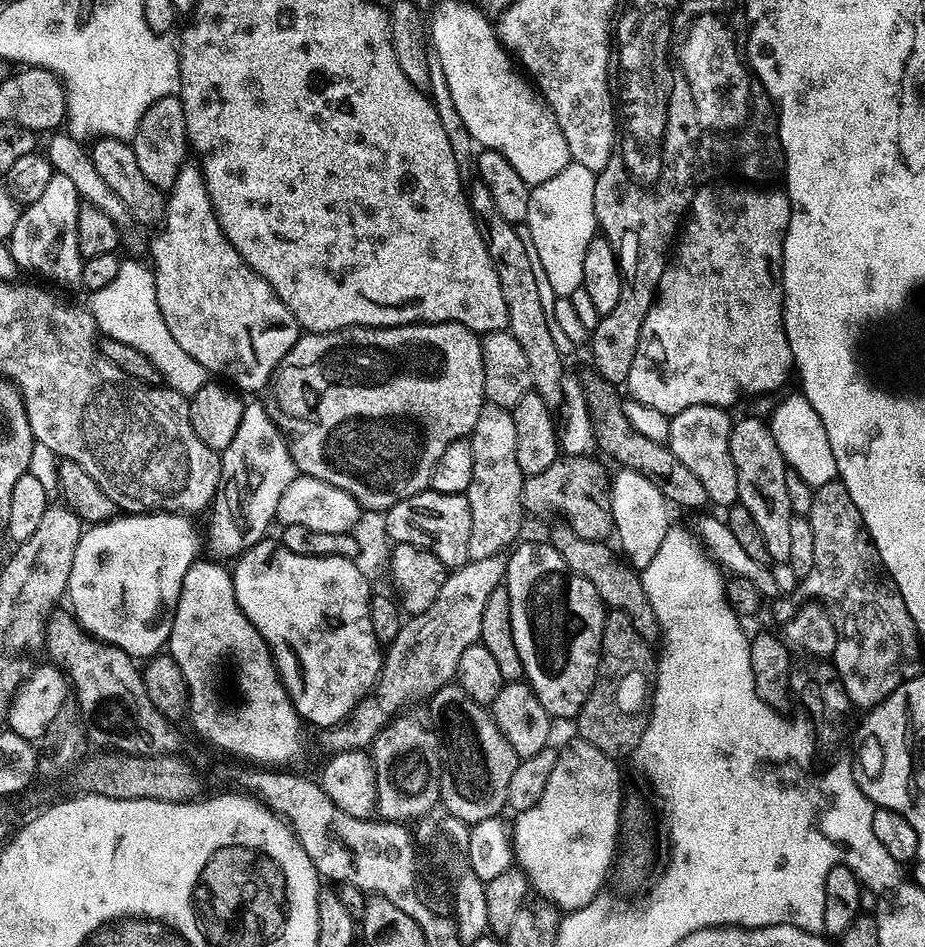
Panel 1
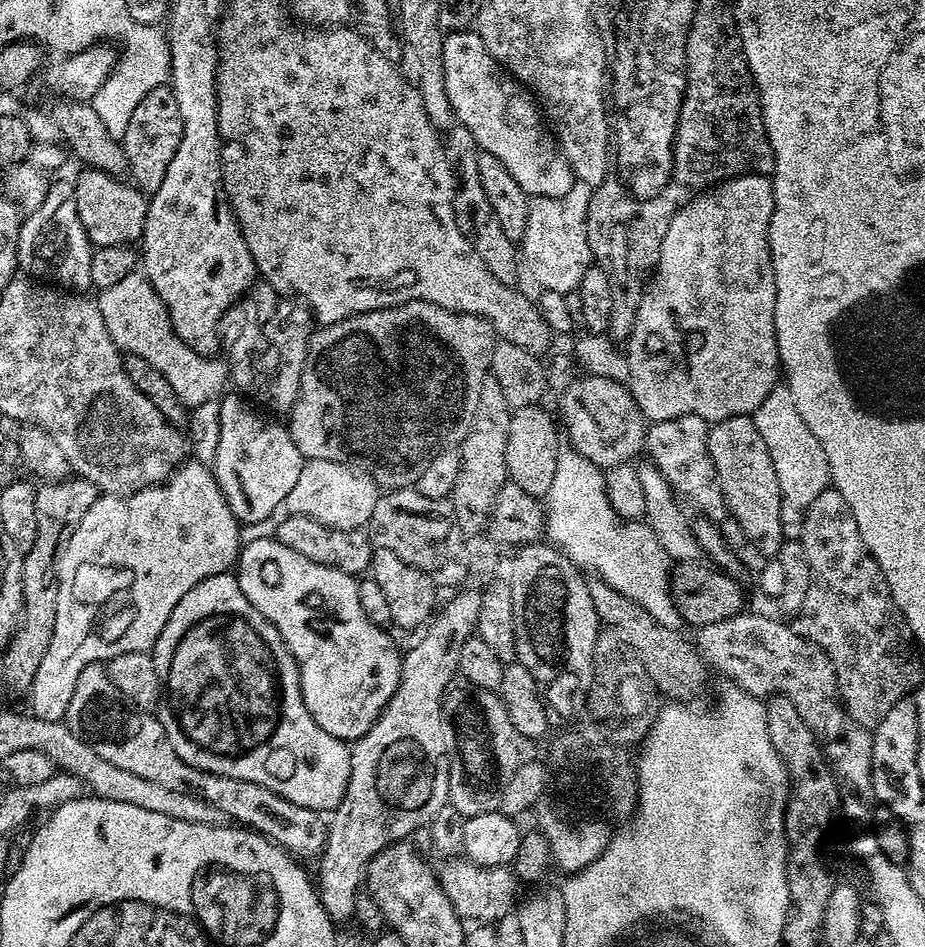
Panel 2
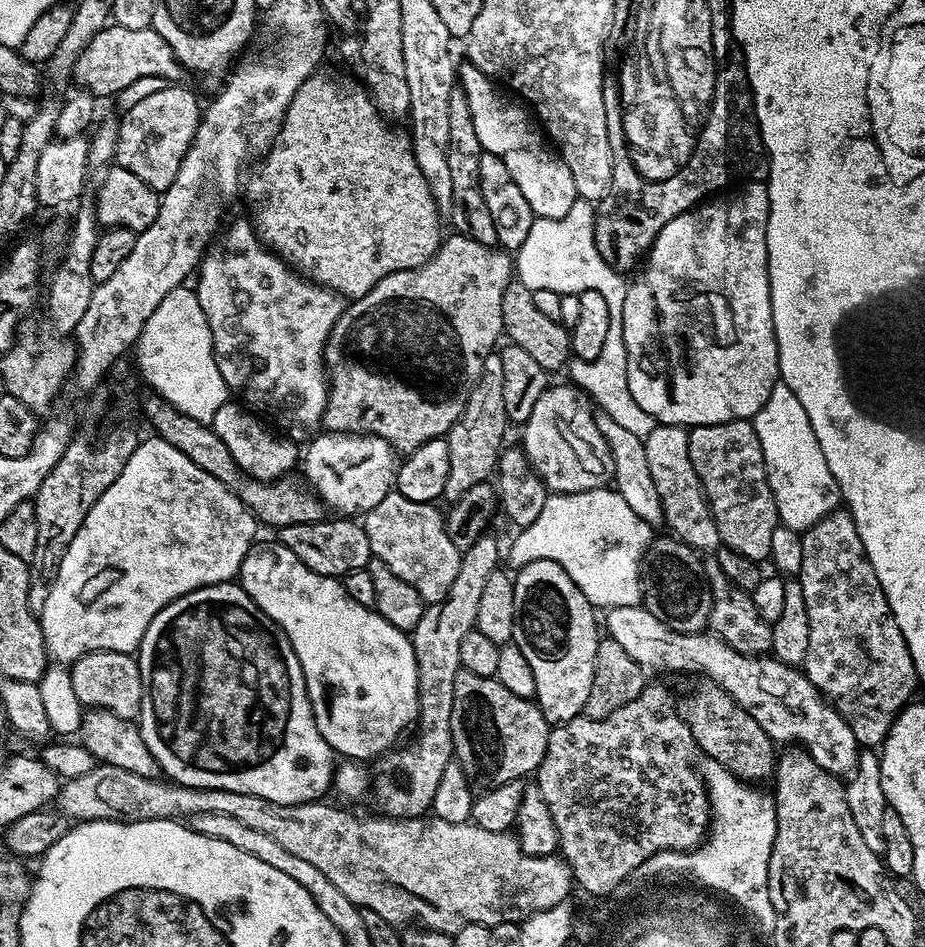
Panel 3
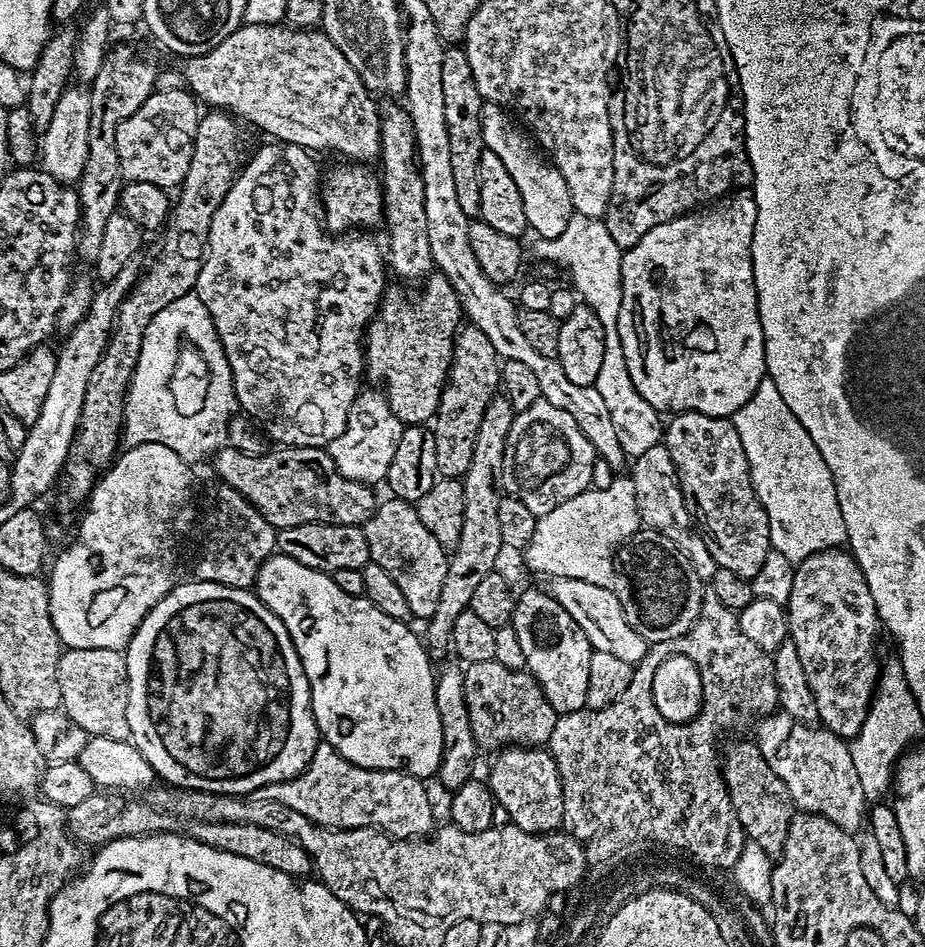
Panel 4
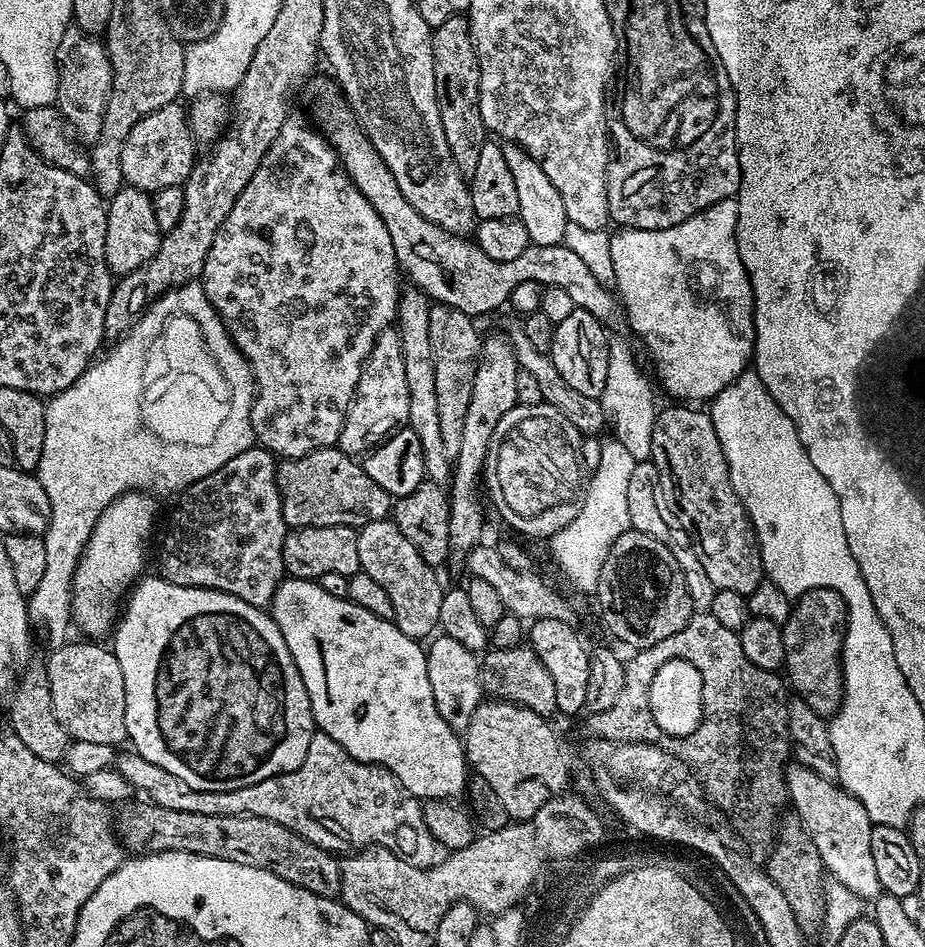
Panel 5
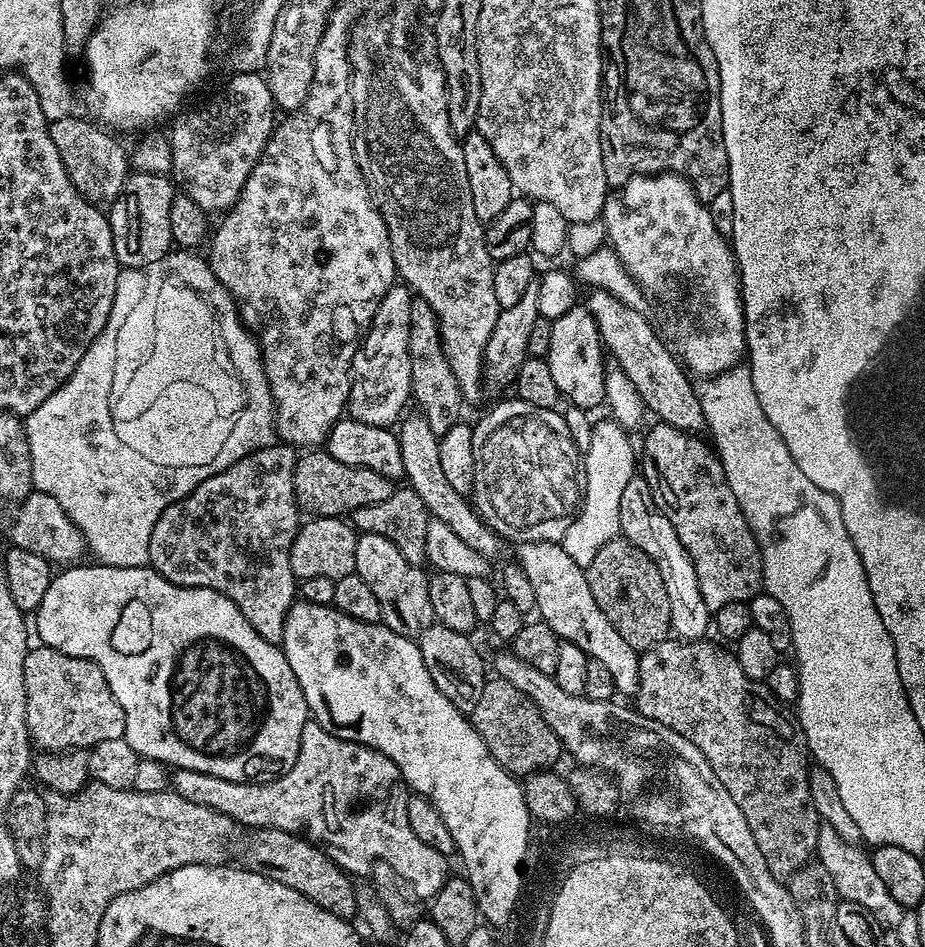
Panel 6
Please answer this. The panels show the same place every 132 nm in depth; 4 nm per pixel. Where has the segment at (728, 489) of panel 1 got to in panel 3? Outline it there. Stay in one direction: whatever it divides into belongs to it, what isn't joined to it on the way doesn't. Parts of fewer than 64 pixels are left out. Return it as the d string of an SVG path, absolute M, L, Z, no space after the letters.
M657 424L644 438L646 463L650 465L650 478L654 478L654 490L658 490L662 502L667 531L683 544L695 548L697 553L712 554L721 547L720 535L698 474L694 474L694 462L690 462L688 433L689 429L679 424Z

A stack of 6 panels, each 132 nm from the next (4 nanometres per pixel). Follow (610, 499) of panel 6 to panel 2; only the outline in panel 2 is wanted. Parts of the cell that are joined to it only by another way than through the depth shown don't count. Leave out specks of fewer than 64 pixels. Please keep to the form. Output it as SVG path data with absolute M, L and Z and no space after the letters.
M575 450L558 454L554 486L546 497L546 536L577 568L585 573L596 571L592 573L641 604L662 626L676 628L681 623L670 591L670 561L656 535L647 523L629 522L612 509L605 473Z

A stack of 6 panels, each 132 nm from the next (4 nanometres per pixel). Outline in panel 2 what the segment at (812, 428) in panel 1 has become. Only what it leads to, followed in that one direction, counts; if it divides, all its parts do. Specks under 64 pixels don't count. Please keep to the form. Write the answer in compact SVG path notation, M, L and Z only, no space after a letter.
M777 383L770 394L766 394L754 419L758 434L762 434L762 439L766 441L766 450L770 450L770 462L774 462L774 474L778 474L781 496L805 506L812 504L822 490L829 488L832 475L826 462L826 450L822 450L818 438L810 434L810 426L806 426L802 414L798 414L794 394L790 394L787 383Z

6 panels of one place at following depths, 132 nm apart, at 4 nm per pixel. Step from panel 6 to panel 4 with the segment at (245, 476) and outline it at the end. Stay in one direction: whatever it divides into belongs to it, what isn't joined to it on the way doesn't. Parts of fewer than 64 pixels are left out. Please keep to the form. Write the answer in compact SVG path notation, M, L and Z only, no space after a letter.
M223 486L217 489L216 509L213 510L212 517L208 520L208 529L204 532L204 545L201 546L200 557L196 560L195 579L225 584L231 588L251 589L258 578L258 570L262 570L264 563L277 551L277 529L273 528L270 522L266 522L260 511L236 490Z

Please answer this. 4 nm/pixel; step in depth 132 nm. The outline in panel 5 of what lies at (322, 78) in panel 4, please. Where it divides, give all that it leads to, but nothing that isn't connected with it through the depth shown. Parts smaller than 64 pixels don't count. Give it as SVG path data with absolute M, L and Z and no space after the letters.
M313 79L311 81L313 102L311 115L314 118L316 115L321 124L319 127L322 129L324 139L332 145L332 149L339 156L344 169L348 171L348 176L358 186L360 193L370 202L370 206L374 206L378 218L382 218L382 226L386 226L386 231L390 233L390 242L394 242L394 254L399 271L403 275L405 272L412 279L409 281L424 291L429 300L438 304L449 304L462 310L467 316L481 318L480 316L494 311L495 308L502 307L503 304L505 307L511 301L515 288L521 282L538 282L543 284L545 288L566 290L567 296L573 300L576 307L594 314L594 318L598 318L605 326L611 325L611 320L616 320L619 317L621 319L622 305L617 293L609 285L600 282L594 276L593 271L582 262L582 258L578 258L578 254L568 248L565 243L554 246L538 246L531 243L526 250L522 250L522 254L518 254L518 258L510 258L510 262L498 262L494 258L490 258L490 254L483 252L475 242L469 242L462 236L454 236L452 233L442 230L442 226L422 218L422 214L418 214L418 210L414 210L414 206L410 206L410 202L406 202L402 190L398 190L398 182L394 182L394 176L390 174L386 162L382 162L382 158L366 138L366 134L360 128L360 123L356 120L356 115L353 114L352 107L341 92L339 84L335 79L327 79Z

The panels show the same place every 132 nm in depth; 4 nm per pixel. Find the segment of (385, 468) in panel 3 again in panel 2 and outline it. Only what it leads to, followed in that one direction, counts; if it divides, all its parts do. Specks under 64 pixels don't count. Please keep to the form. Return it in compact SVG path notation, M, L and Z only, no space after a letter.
M305 460L302 474L298 474L298 482L294 482L283 507L291 515L314 518L331 528L363 529L381 495L381 489L362 470L338 462Z

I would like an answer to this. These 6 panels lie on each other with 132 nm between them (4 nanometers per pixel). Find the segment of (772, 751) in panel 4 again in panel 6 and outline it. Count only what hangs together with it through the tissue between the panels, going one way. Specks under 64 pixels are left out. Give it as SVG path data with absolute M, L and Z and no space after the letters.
M821 827L816 843L818 863L830 870L830 878L834 878L836 893L845 901L864 906L866 912L885 929L895 929L906 918L906 910L894 898L890 898L890 890L886 890L882 878L878 878L872 865L872 857L863 852L860 844L847 844L834 829Z

